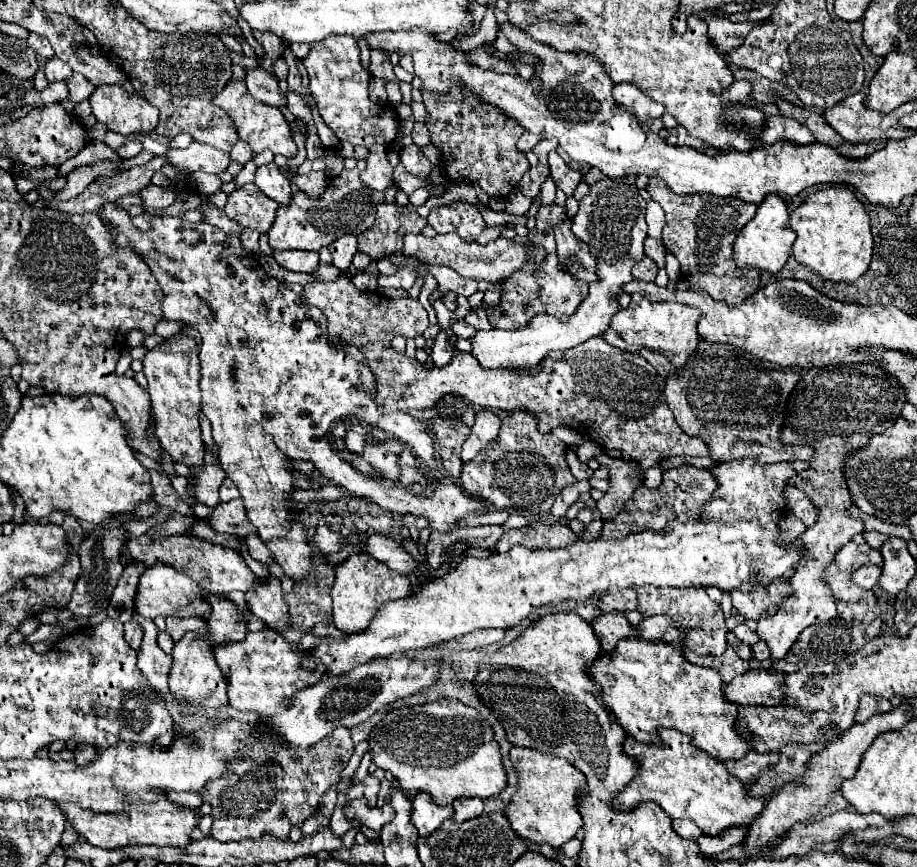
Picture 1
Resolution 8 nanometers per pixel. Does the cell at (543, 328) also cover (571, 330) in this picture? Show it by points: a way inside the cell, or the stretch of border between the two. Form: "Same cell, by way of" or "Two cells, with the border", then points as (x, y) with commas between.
Same cell, by way of (557, 330)

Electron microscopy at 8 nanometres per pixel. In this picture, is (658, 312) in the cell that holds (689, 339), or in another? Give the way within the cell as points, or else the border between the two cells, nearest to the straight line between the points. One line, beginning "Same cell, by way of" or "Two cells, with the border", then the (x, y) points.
Same cell, by way of (669, 334)

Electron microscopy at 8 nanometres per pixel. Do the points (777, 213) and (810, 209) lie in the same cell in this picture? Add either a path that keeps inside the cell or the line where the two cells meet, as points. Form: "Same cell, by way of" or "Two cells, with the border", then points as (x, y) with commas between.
Two cells, with the border (789, 216), (789, 226), (792, 228), (792, 231), (794, 231), (794, 233), (796, 233), (797, 235), (796, 240), (794, 241), (791, 256)

